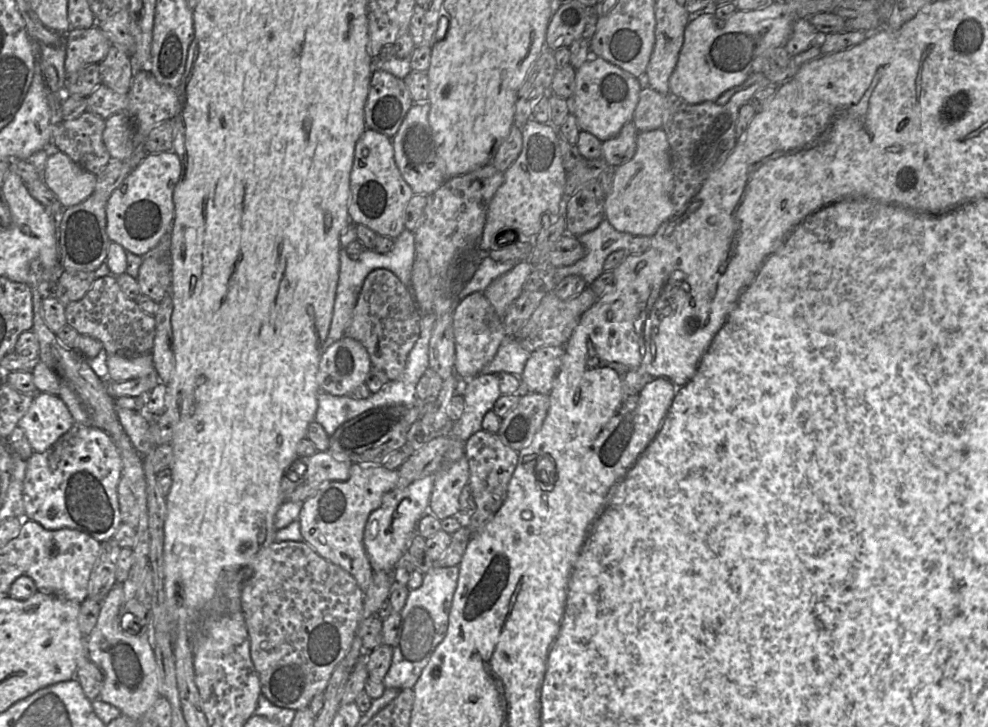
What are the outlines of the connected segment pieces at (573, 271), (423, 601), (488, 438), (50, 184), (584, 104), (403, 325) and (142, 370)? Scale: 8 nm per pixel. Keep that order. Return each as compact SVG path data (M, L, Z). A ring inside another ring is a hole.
M605 218L593 231L577 237L585 249L582 259L569 266L554 269L553 284L569 275L581 276L587 286L603 272L606 258L614 251L627 250L633 239L629 233L619 232Z
M459 565L434 566L424 574L422 585L409 592L402 609L399 631L393 646L389 671L383 679L385 688L413 688L422 670L429 663L436 647L443 641L449 626L449 613L459 577Z
M481 429L466 440L465 456L469 465L469 484L473 492L474 510L465 518L464 526L474 533L486 526L504 504L518 463L518 452L505 445L497 433Z
M59 150L49 154L42 171L43 181L64 208L78 205L91 196L96 177Z
M589 47L589 59L576 69L574 92L572 97L566 100L566 102L569 112L576 117L580 131L588 132L604 142L616 137L625 124L633 121L641 90L642 88L636 78L619 67L597 57L590 52Z
M378 268L365 278L344 336L360 342L366 348L372 366L385 372L388 379L394 381L402 375L408 354L419 338L420 320L421 313L414 295L394 273Z
M145 354L135 358L125 358L119 355L107 356L108 381L122 382L148 376L157 372L152 354Z

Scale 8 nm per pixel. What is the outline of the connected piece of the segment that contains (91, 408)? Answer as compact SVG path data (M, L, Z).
M30 287L32 290L33 301L33 325L31 331L35 333L39 342L39 358L38 360L44 363L57 377L59 381L59 394L58 397L66 404L73 420L77 424L81 424L88 427L94 427L101 429L109 435L120 435L125 432L119 423L116 415L115 398L113 398L107 392L107 382L99 378L95 372L88 365L87 360L75 349L69 349L64 347L56 338L56 334L53 333L46 325L43 319L42 299L41 293L36 287Z

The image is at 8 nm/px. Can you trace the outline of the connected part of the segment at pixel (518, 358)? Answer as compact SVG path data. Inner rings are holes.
M514 337L506 338L494 358L482 369L480 374L506 372L520 377L531 353L522 348Z

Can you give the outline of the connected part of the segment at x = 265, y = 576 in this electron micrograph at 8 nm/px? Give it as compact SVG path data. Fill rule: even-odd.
M305 541L272 543L254 557L252 570L252 576L242 586L241 609L261 694L278 707L301 710L309 706L315 695L325 691L334 669L350 650L365 593L349 572L321 557Z

